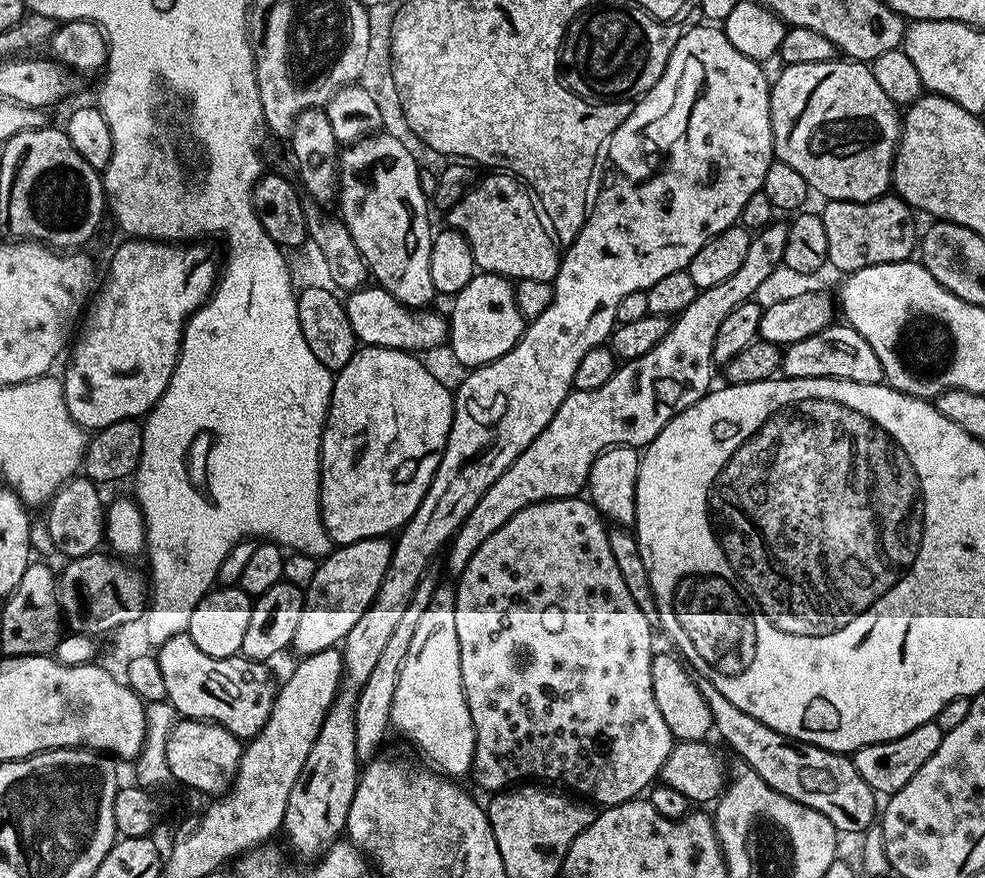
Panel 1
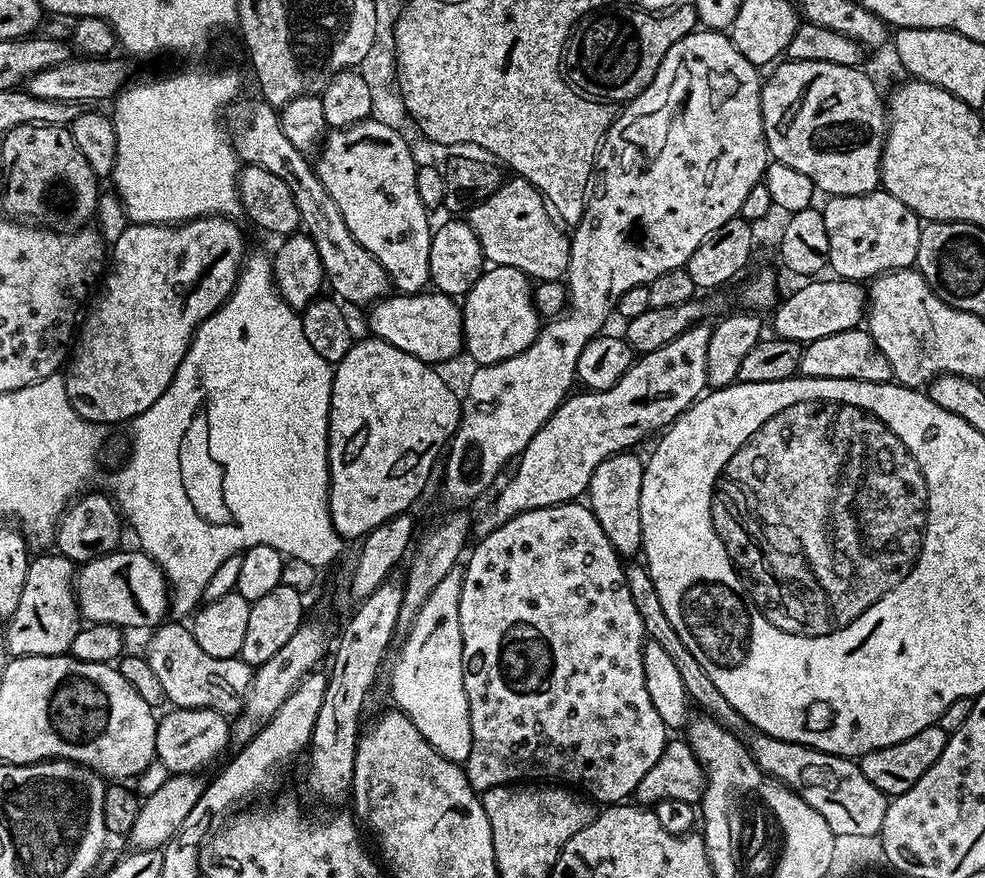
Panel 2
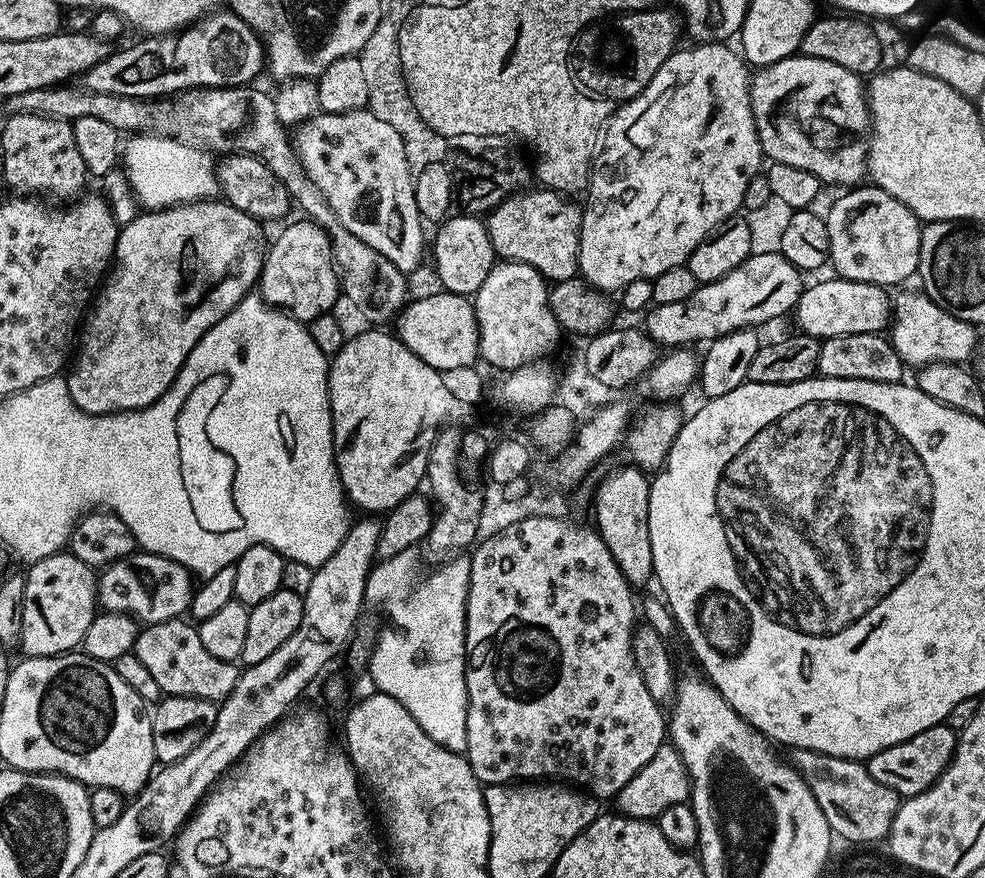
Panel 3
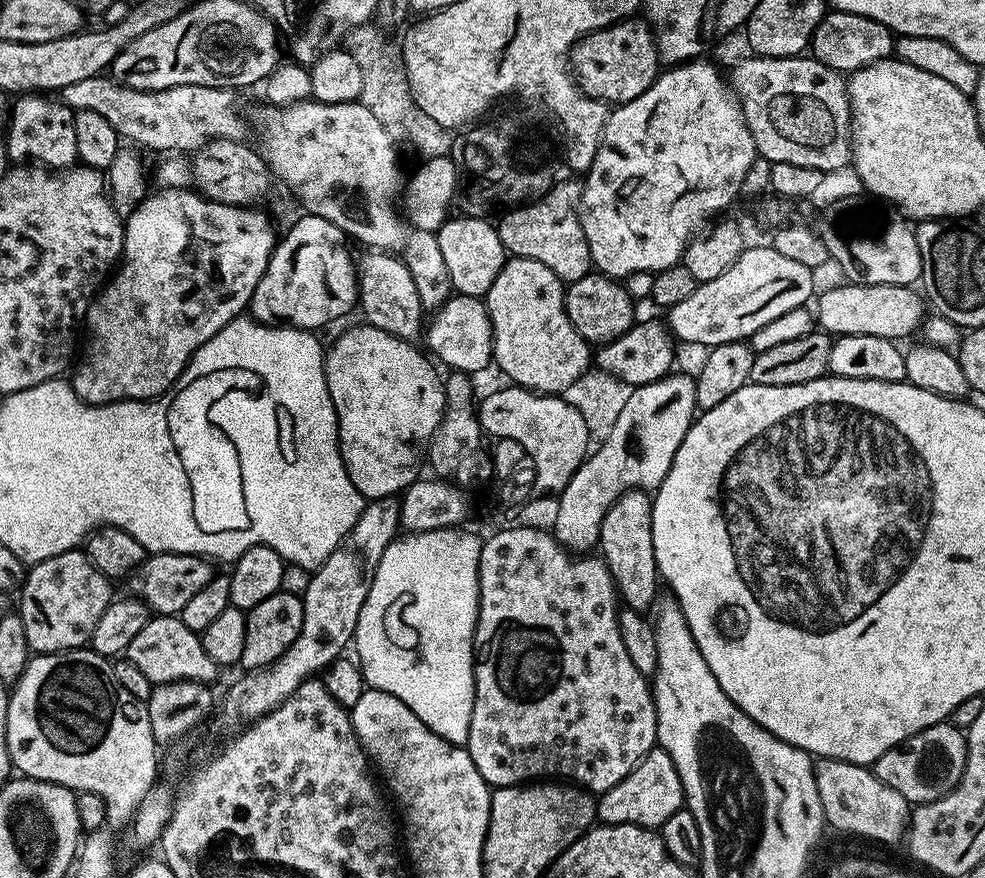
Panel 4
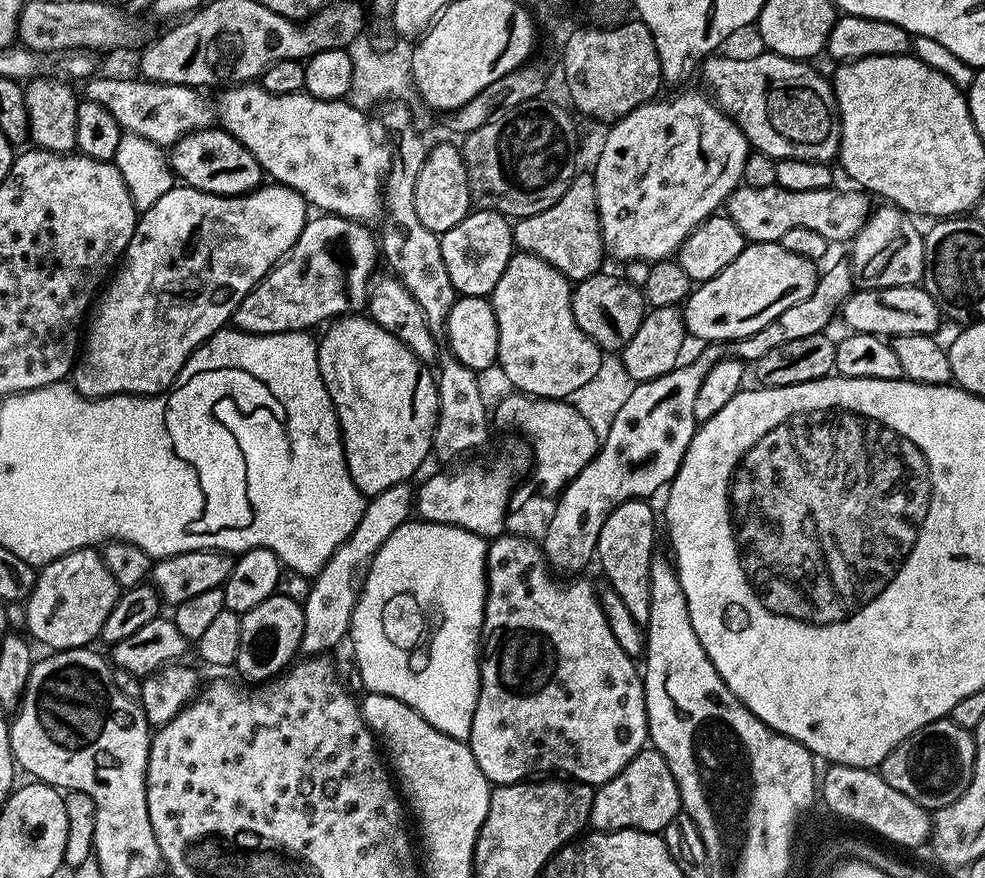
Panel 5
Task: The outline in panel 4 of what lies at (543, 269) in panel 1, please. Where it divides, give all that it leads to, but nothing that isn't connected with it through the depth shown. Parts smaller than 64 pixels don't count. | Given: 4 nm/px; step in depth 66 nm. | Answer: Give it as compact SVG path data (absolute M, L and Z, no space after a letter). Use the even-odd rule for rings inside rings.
M561 179L540 199L505 211L501 215L504 217L498 220L505 253L542 262L542 266L550 266L550 270L565 282L589 275L592 268L582 219L584 189L581 181L576 180Z

